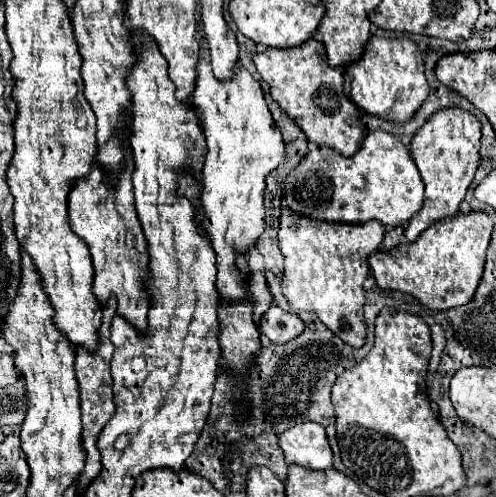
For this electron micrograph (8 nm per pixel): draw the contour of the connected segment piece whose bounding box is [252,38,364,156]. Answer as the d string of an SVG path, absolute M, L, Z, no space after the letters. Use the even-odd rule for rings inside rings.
M310 38L308 42L302 42L294 48L262 48L252 56L252 62L260 72L262 80L268 82L272 98L300 126L308 142L314 142L318 146L330 146L344 156L356 154L364 132L364 126L360 122L360 110L344 94L344 68L328 66L322 42Z

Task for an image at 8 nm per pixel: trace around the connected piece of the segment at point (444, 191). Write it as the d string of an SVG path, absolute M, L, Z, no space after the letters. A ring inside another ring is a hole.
M460 108L438 110L422 124L422 128L418 128L410 144L410 154L426 184L426 194L424 206L420 208L420 212L412 216L404 232L404 236L410 242L416 240L418 234L424 232L436 220L454 216L458 212L458 206L464 200L466 190L478 170L480 160L478 152L480 152L480 122L466 110Z

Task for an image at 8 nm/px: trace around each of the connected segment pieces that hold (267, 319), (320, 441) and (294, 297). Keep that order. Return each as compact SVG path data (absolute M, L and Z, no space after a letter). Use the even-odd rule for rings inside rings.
M270 306L262 320L260 330L276 344L284 344L292 338L296 338L304 330L304 322L298 318L298 314L282 310L280 306Z
M302 422L280 434L278 444L286 464L298 464L312 470L332 468L332 450L326 432L316 422Z
M282 208L280 214L280 232L278 242L284 254L284 280L282 292L292 310L310 310L344 342L354 348L360 348L366 340L366 322L364 322L364 288L362 282L370 274L368 256L378 250L382 244L386 228L380 222L366 222L364 226L352 226L344 222L316 222L312 218L302 218L290 208Z

